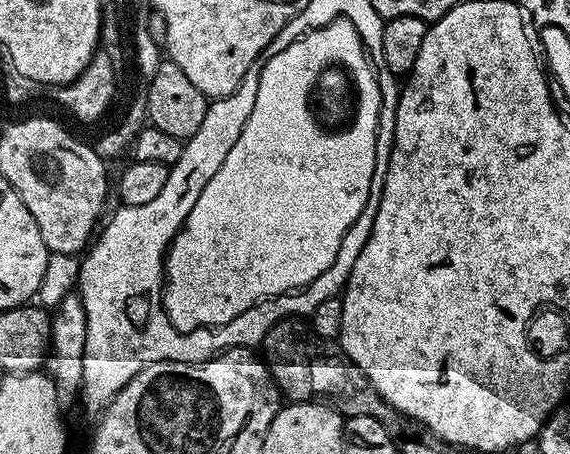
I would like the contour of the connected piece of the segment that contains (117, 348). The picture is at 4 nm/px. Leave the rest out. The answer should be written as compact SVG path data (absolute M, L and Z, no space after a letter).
M253 79L251 87L238 85L229 95L214 98L207 106L205 119L201 119L201 127L197 127L192 137L186 138L181 159L168 168L165 187L161 187L157 199L153 199L153 203L141 203L141 207L119 207L107 226L106 223L102 226L104 229L103 234L102 229L98 234L99 242L97 237L86 250L79 266L77 284L77 294L84 303L85 319L88 320L81 405L83 403L92 415L106 407L117 391L121 391L121 387L125 387L125 383L129 383L129 379L133 379L133 375L147 365L158 361L207 361L224 349L262 346L265 335L277 322L295 319L298 313L310 315L317 303L325 303L325 299L346 289L347 276L353 263L357 263L357 255L361 255L361 247L369 239L381 199L391 154L390 138L395 133L395 117L391 109L387 109L387 113L379 113L377 119L379 161L375 161L375 185L371 185L371 201L367 201L367 209L363 209L359 225L349 227L341 243L341 251L337 251L337 259L333 259L330 267L321 271L317 279L302 289L283 293L280 297L270 297L267 301L258 301L249 307L249 311L241 311L237 319L229 319L229 323L217 325L214 329L194 329L191 333L182 333L173 327L169 315L163 310L167 250L187 222L189 211L193 211L193 203L201 199L205 183L209 183L209 179L221 171L225 155L233 151L233 143L237 143L253 111L253 103L257 103L258 86L259 79Z

